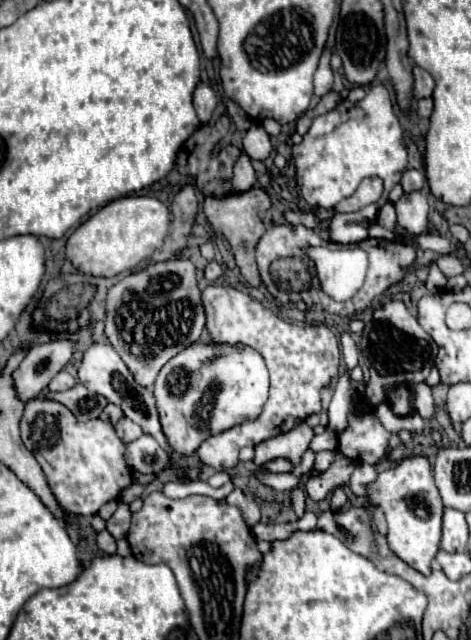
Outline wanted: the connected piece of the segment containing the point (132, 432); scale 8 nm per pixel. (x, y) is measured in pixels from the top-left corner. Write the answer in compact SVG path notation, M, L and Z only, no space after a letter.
M120 418L120 420L118 420L116 432L118 432L118 436L120 436L124 442L132 442L132 440L136 440L136 438L142 436L142 428L140 428L138 424L134 424L132 420L128 420L128 418Z

